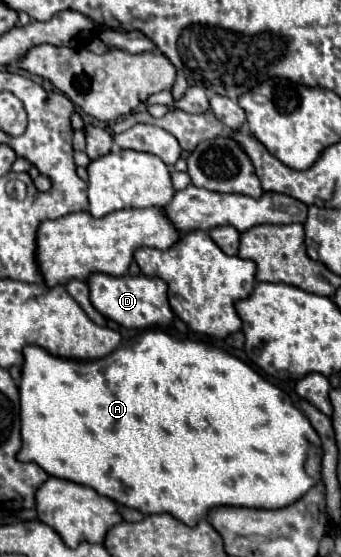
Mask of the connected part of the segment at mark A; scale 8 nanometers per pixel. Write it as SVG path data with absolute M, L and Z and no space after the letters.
M148 329L140 333L135 342L125 342L125 346L117 348L111 356L93 362L57 358L39 346L27 346L23 350L23 356L25 356L25 364L21 372L21 384L19 384L23 446L19 452L19 460L39 464L49 476L91 486L93 490L115 500L117 504L137 508L143 514L169 512L171 516L185 522L187 526L197 526L211 512L211 508L217 506L241 506L241 508L263 508L263 510L285 508L297 502L299 498L303 498L321 480L323 448L307 416L293 406L291 398L281 388L273 386L261 374L257 374L249 364L223 352L217 346L197 342L197 340L179 340L161 329Z

